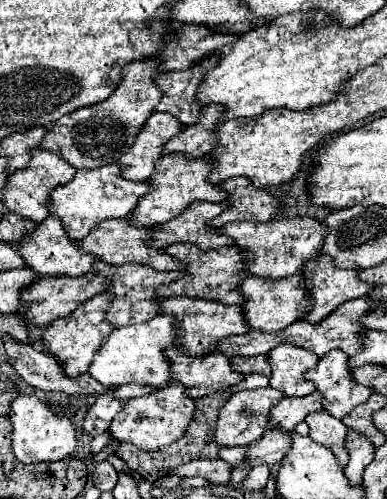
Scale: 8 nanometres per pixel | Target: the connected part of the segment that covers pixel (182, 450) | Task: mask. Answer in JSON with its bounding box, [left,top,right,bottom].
[116,389,232,481]

